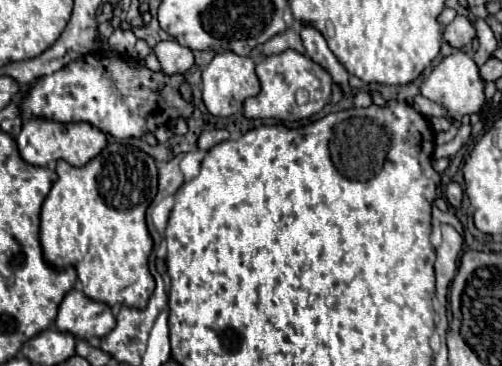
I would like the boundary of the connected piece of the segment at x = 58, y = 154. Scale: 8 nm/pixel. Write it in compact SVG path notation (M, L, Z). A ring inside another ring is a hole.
M31 117L23 123L21 133L17 135L17 147L21 157L31 163L31 165L39 165L39 167L49 167L53 165L57 159L65 159L67 163L79 167L85 165L87 161L91 161L107 143L107 137L101 129L97 129L91 123L85 121L77 121L77 123L59 123L59 121L51 121L45 117Z

